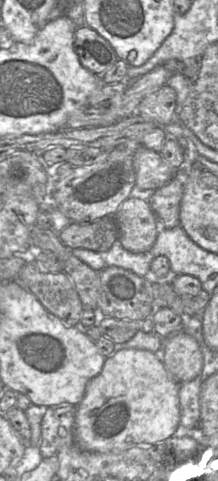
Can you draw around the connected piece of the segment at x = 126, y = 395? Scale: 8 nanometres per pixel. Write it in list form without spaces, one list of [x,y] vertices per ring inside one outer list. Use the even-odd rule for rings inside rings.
[[[118,347],[106,358],[102,371],[87,384],[85,395],[77,406],[75,440],[85,451],[120,453],[136,446],[153,445],[173,437],[180,424],[180,418],[179,384],[169,376],[161,355]]]

